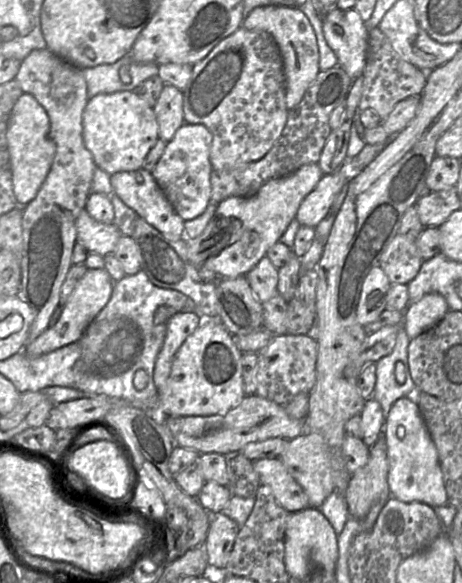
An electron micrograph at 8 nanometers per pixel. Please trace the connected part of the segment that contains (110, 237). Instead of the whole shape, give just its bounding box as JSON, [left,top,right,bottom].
[76,209,121,257]

